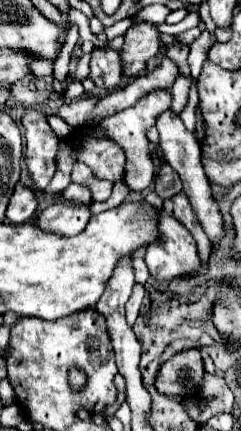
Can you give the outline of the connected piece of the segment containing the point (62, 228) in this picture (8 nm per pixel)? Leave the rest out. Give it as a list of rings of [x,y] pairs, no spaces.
[[[57,202],[45,208],[39,216],[37,222],[43,230],[61,234],[61,236],[75,236],[81,234],[91,218],[91,208],[89,204],[69,204],[69,202]]]

